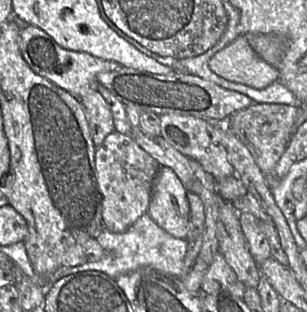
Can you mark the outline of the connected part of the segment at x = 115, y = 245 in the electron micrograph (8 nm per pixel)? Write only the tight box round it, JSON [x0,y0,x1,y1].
[49,213,188,284]

